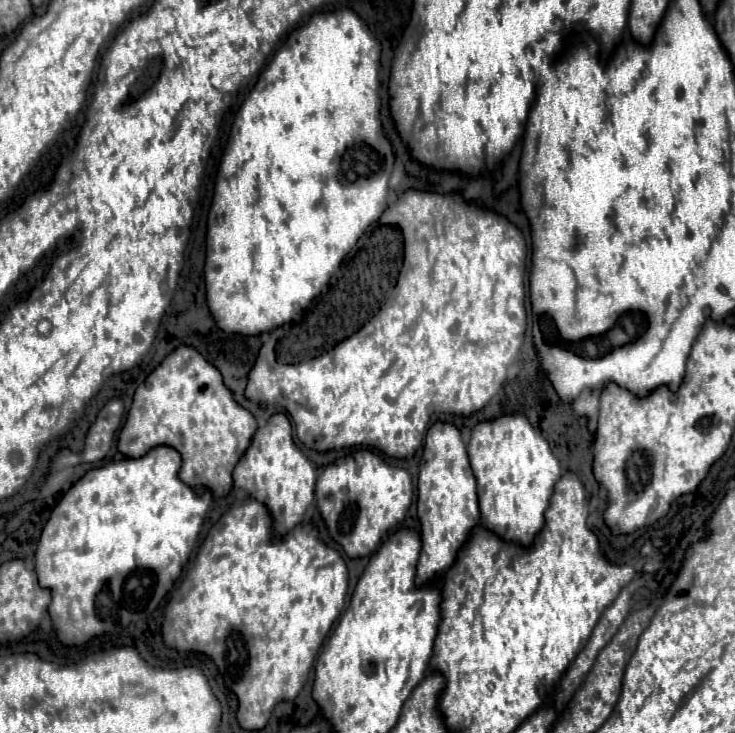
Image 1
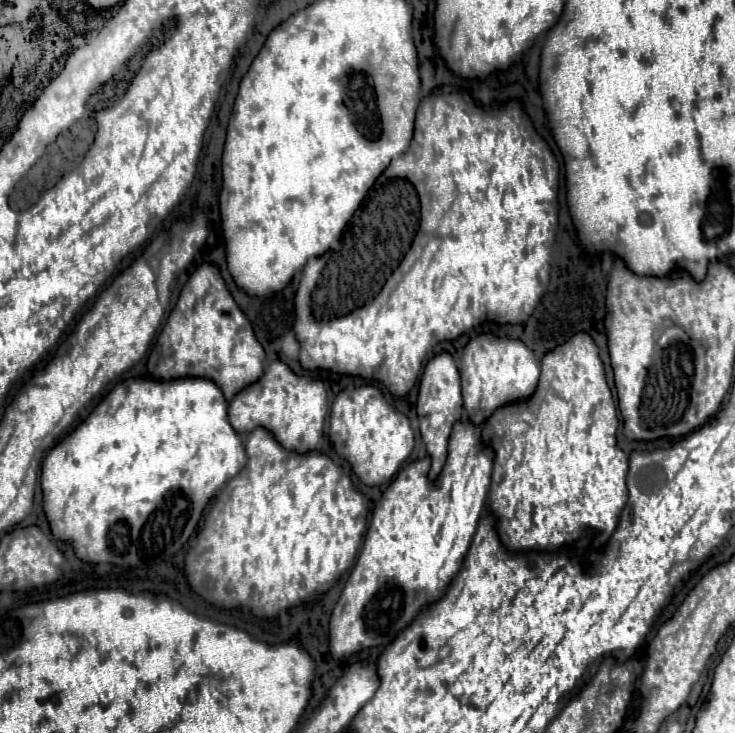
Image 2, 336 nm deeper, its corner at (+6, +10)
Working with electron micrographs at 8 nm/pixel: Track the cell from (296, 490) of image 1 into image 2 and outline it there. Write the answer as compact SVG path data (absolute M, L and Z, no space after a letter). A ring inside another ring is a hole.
M280 360L270 362L264 374L250 386L242 388L230 400L228 406L230 424L238 432L244 434L252 432L258 426L264 426L270 432L274 432L276 440L284 448L296 452L310 452L316 448L318 440L322 438L326 414L328 414L328 394L324 382L314 376L300 376Z

